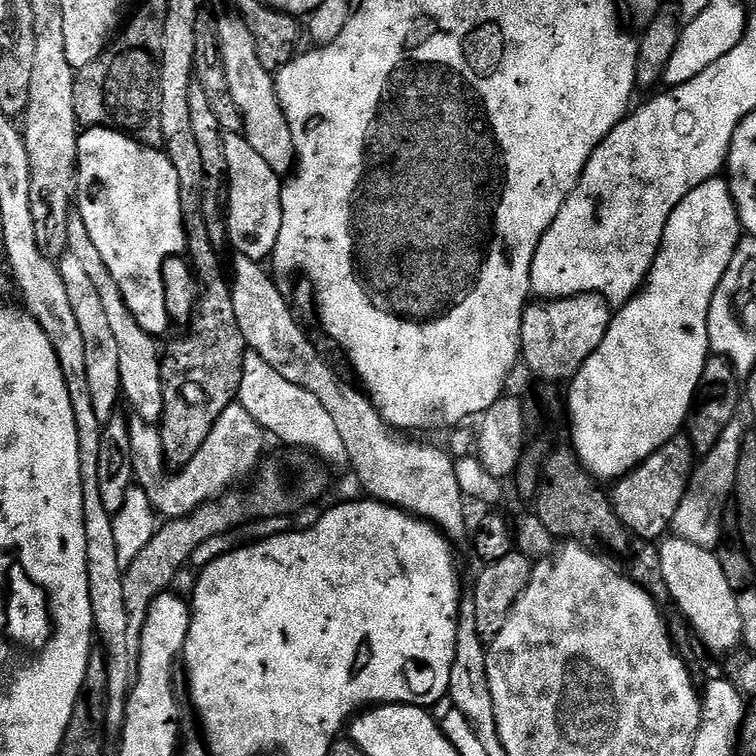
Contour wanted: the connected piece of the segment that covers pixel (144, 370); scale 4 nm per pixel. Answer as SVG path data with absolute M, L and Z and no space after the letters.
M72 214L68 222L68 252L79 258L84 264L90 279L94 281L94 286L98 289L98 298L102 298L102 307L106 310L106 319L110 322L110 331L114 334L115 341L118 342L118 370L120 371L120 386L123 399L128 400L132 408L136 408L135 415L148 424L159 425L164 418L164 399L162 398L162 378L160 377L161 349L156 349L157 341L142 326L138 326L138 318L130 314L126 302L122 298L122 290L118 290L118 282L110 278L110 270L106 270L106 262L102 262L102 254L98 254L98 246L94 246L94 241L90 238L90 230L86 230L86 222L78 214Z

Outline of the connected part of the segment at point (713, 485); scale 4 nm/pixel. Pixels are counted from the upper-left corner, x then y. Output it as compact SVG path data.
M733 422L722 430L722 438L718 438L718 446L710 450L697 463L692 481L688 483L686 494L682 498L682 506L678 506L678 514L674 514L671 531L686 542L694 542L694 546L715 549L724 535L724 509L729 507L730 497L736 486L738 458L742 454L742 442L746 429L740 422Z

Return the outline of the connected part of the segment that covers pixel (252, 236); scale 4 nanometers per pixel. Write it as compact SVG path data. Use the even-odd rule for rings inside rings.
M243 134L225 135L225 173L228 178L228 204L226 200L226 219L228 221L228 244L234 249L235 255L245 256L251 260L267 261L278 242L278 233L282 230L282 187L281 177L278 177L266 166L265 160L260 157L254 146L250 146Z

